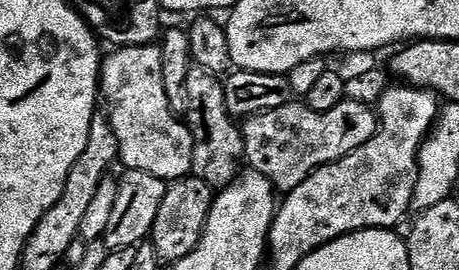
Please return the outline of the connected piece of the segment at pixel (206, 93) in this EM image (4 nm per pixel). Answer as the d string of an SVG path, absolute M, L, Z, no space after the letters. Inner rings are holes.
M198 67L189 71L189 79L185 83L187 92L187 108L185 120L193 135L193 159L191 173L197 179L209 183L213 191L224 189L235 182L245 165L247 148L243 142L243 130L240 122L232 117L225 103L223 81L216 74Z

